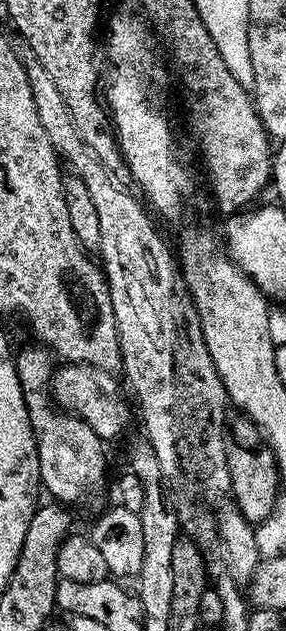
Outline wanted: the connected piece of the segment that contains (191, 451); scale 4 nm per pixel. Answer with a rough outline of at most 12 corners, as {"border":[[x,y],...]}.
{"border":[[51,73],[39,122],[99,216],[121,367],[184,534],[230,494],[227,400],[174,252]]}

